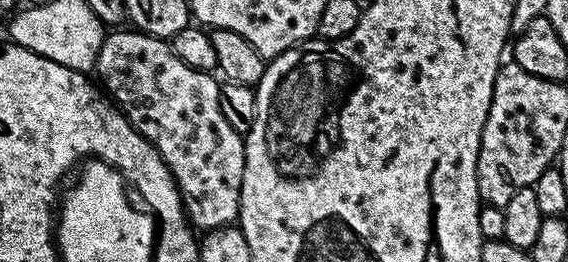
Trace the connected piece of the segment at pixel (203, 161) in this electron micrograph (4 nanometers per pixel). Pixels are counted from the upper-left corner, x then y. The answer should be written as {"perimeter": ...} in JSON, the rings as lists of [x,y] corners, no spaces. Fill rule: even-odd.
{"perimeter":[[[113,31],[101,44],[95,73],[101,76],[104,92],[115,102],[125,118],[159,151],[161,161],[173,176],[177,192],[185,202],[185,212],[194,230],[221,229],[238,220],[241,212],[241,184],[245,166],[245,142],[242,134],[227,123],[219,107],[221,85],[213,73],[195,71],[173,54],[168,40],[152,37],[150,33]]]}

